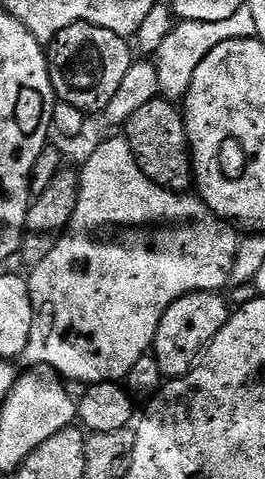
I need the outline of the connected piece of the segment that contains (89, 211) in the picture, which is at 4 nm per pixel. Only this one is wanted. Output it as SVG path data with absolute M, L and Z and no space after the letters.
M118 135L118 137L108 138L103 145L95 147L94 154L86 161L86 166L80 169L78 202L76 203L76 211L70 220L70 230L58 240L56 247L52 247L48 259L44 259L39 265L33 266L31 273L34 274L29 274L31 298L36 302L37 313L32 323L30 342L24 347L20 358L21 364L24 363L23 366L26 367L50 365L70 383L73 381L86 381L85 383L121 382L130 374L132 366L153 350L156 333L160 327L160 319L164 315L164 311L168 311L168 307L172 307L172 303L176 303L176 299L189 293L222 291L230 285L230 276L234 270L239 244L239 230L229 221L217 217L197 196L171 193L170 190L150 181L148 175L144 175L144 171L140 171L140 167L136 163L136 155L132 151L132 147L126 142L125 136Z

